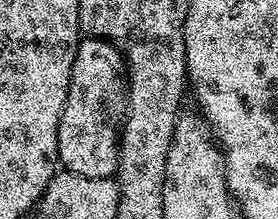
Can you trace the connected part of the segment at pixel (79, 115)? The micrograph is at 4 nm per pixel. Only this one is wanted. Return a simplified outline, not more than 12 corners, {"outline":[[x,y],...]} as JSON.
{"outline":[[82,38],[59,117],[60,166],[117,173],[125,56]]}

